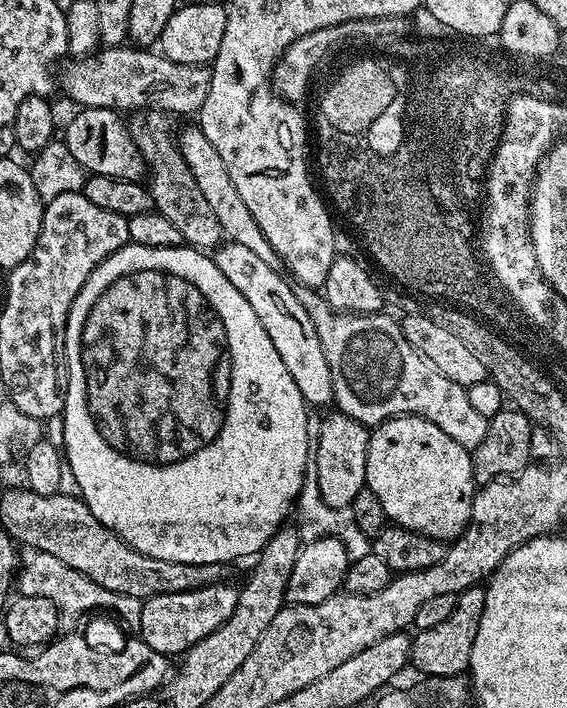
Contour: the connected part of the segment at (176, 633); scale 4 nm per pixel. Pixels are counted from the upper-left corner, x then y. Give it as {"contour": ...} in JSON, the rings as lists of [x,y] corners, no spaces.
{"contour":[[[235,583],[204,586],[198,590],[186,590],[182,594],[158,594],[154,598],[143,601],[140,608],[139,639],[150,646],[150,650],[158,650],[158,654],[169,658],[179,657],[187,652],[190,646],[202,642],[206,634],[214,634],[218,626],[222,626],[234,614],[234,606],[238,606],[240,588]]]}

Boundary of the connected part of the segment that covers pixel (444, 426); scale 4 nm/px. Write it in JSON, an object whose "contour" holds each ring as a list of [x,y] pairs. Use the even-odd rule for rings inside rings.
{"contour":[[[301,287],[298,295],[302,306],[306,306],[306,314],[310,314],[310,322],[314,322],[314,330],[318,330],[318,338],[330,366],[334,404],[341,413],[367,426],[381,424],[396,416],[421,416],[423,420],[434,422],[438,430],[450,434],[458,446],[469,450],[486,438],[489,421],[475,412],[474,406],[470,406],[467,388],[458,382],[450,382],[446,374],[439,372],[426,357],[414,350],[414,346],[410,346],[410,342],[406,342],[406,334],[402,334],[397,317],[387,316],[384,310],[371,316],[360,316],[357,312],[334,312],[323,295],[311,288]]]}

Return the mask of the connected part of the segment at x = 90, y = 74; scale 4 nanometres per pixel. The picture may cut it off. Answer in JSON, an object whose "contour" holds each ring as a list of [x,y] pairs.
{"contour":[[[128,44],[102,48],[97,54],[83,57],[80,64],[82,70],[70,70],[61,77],[60,88],[76,106],[83,108],[115,112],[159,110],[172,116],[195,115],[210,92],[212,70],[209,65],[168,59],[163,53],[148,48]]]}

